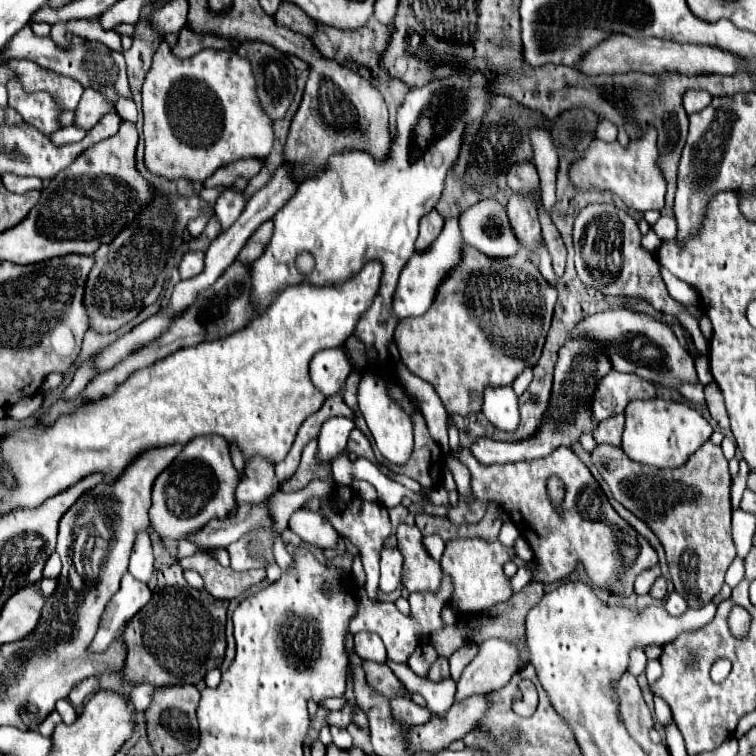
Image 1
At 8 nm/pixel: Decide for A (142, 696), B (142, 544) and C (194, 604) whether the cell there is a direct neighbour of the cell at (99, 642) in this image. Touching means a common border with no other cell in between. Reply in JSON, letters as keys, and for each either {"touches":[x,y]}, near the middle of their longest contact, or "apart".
{"A":"apart","B":{"touches":[136,578]},"C":{"touches":[136,614]}}

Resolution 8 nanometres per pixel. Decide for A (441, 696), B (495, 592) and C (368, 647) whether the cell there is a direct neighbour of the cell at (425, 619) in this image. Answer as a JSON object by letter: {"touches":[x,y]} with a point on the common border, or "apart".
{"A":{"touches":[396,662]},"B":{"touches":[451,586]},"C":{"touches":[379,636]}}

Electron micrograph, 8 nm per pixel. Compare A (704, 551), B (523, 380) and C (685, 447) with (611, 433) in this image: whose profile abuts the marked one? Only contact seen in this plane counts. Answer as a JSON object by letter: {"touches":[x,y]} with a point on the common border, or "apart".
{"A":{"touches":[609,444]},"B":"apart","C":{"touches":[622,429]}}

